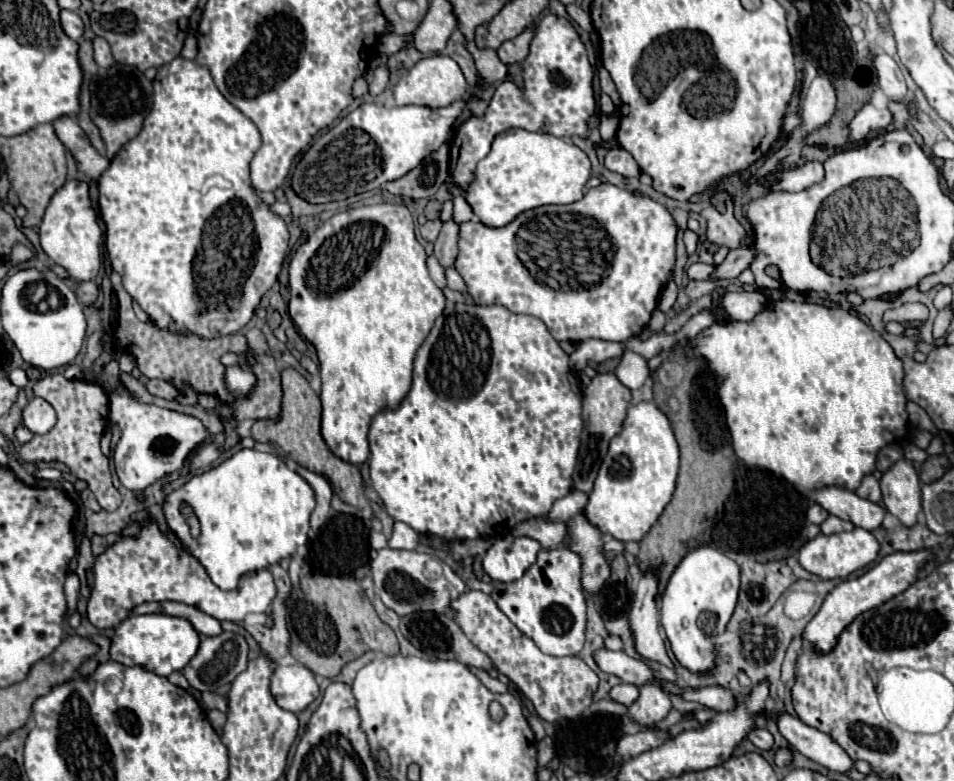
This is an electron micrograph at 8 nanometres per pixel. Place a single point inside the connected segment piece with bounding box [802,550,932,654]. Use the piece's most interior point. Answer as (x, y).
(893, 574)

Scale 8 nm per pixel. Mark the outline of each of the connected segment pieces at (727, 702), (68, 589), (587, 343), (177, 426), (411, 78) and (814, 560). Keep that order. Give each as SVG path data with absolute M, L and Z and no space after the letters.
M668 684L664 690L674 692L674 694L682 694L686 700L700 702L700 704L712 708L712 710L718 710L718 712L726 712L726 710L732 710L736 706L734 694L730 690L726 690L726 688L720 688L720 686L690 690L690 688L676 688L676 686Z
M70 572L66 576L64 592L66 592L66 600L68 600L68 614L70 614L70 612L74 612L76 600L78 600L78 594L80 594L80 580L78 580L78 574L76 572Z
M584 340L578 344L576 352L570 354L570 364L574 370L582 370L590 360L604 362L608 358L620 358L626 350L624 342L606 342L606 340Z
M110 394L110 420L116 422L122 432L114 448L116 474L122 486L134 492L142 492L150 484L182 470L188 454L208 436L196 416L142 404L130 394Z
M430 56L422 58L414 68L410 68L400 82L394 86L394 100L396 106L406 106L406 104L416 104L416 106L430 106L430 108L442 108L452 104L454 100L460 100L466 92L466 80L462 76L460 66L448 58L448 56Z
M854 528L852 532L840 532L830 536L818 534L816 538L808 540L798 552L798 562L802 564L802 568L820 578L848 578L852 572L872 564L878 556L878 550L880 546L878 540L872 536L872 532L864 528Z

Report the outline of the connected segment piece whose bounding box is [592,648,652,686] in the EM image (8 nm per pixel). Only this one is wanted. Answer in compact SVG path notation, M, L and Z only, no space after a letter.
M600 648L592 656L594 656L594 660L596 660L596 664L602 672L614 674L622 682L642 686L642 684L648 684L652 680L652 672L648 670L648 666L640 660L628 658L624 652L614 652L614 650L608 650L608 648Z

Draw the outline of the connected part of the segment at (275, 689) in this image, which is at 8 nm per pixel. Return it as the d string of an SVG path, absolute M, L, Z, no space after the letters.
M302 664L276 666L270 688L278 706L296 714L306 710L320 696L316 676Z

